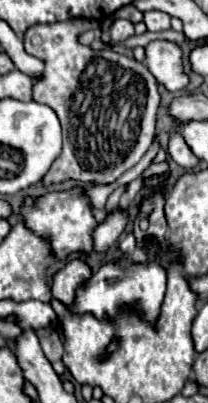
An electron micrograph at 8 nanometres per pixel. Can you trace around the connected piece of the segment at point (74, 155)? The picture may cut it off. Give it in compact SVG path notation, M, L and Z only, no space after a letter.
M66 20L54 24L36 24L28 28L24 34L24 48L28 54L44 60L44 72L34 80L32 98L40 104L50 106L62 124L64 148L60 158L52 164L50 172L42 178L44 186L60 184L66 180L82 182L82 184L108 184L120 178L126 170L130 170L144 152L150 148L156 130L156 112L160 108L160 92L158 82L146 64L136 62L134 58L122 56L112 50L92 50L78 42L78 34L82 28L96 28L94 20Z

